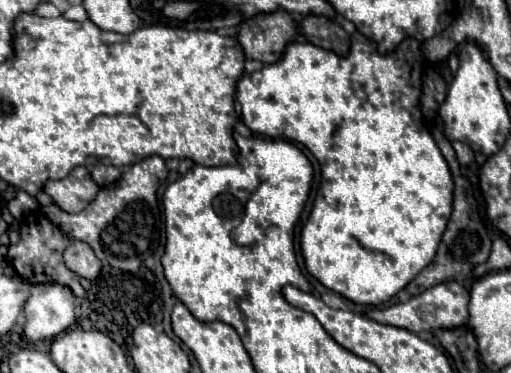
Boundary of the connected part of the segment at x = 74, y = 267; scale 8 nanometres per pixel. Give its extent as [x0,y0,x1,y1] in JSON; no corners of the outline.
[64,240,102,280]

